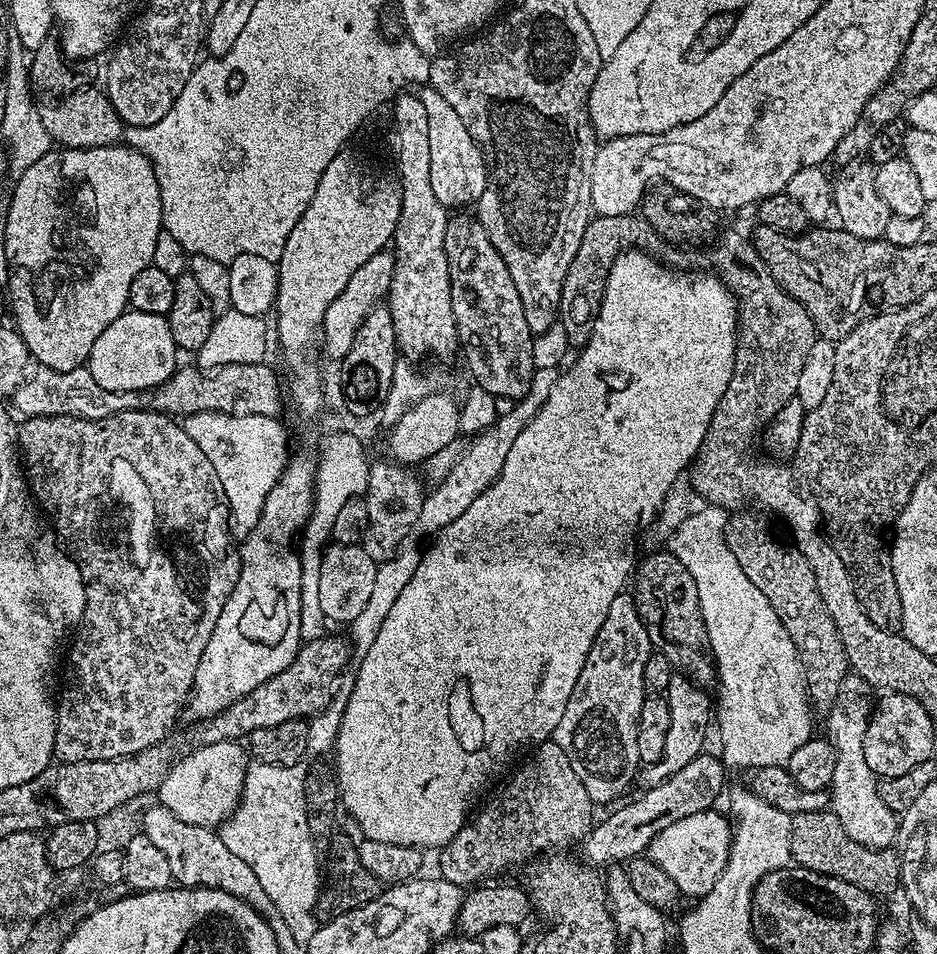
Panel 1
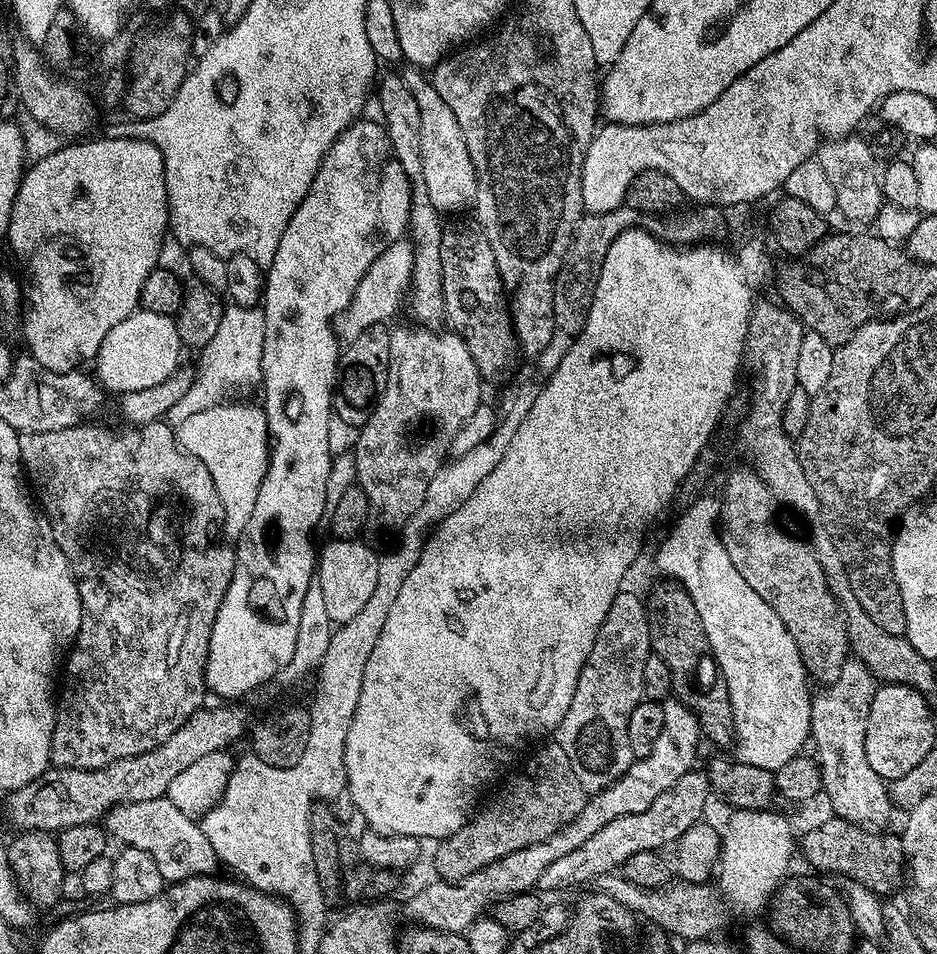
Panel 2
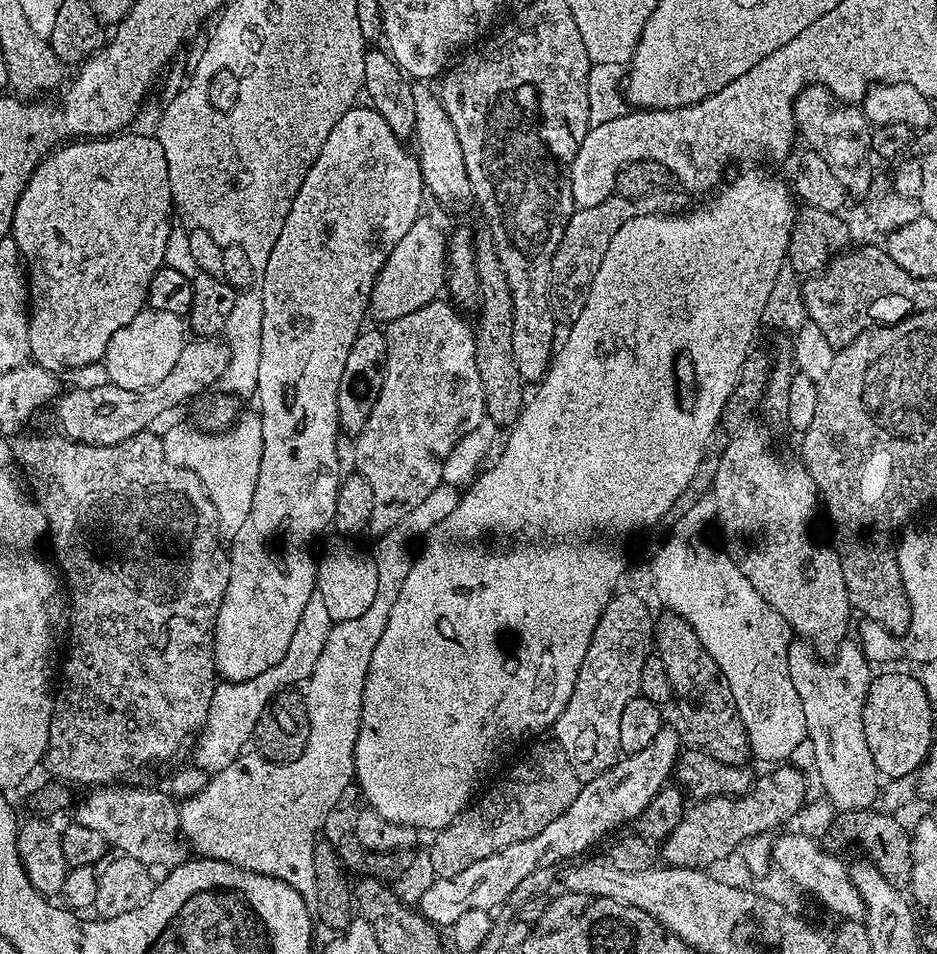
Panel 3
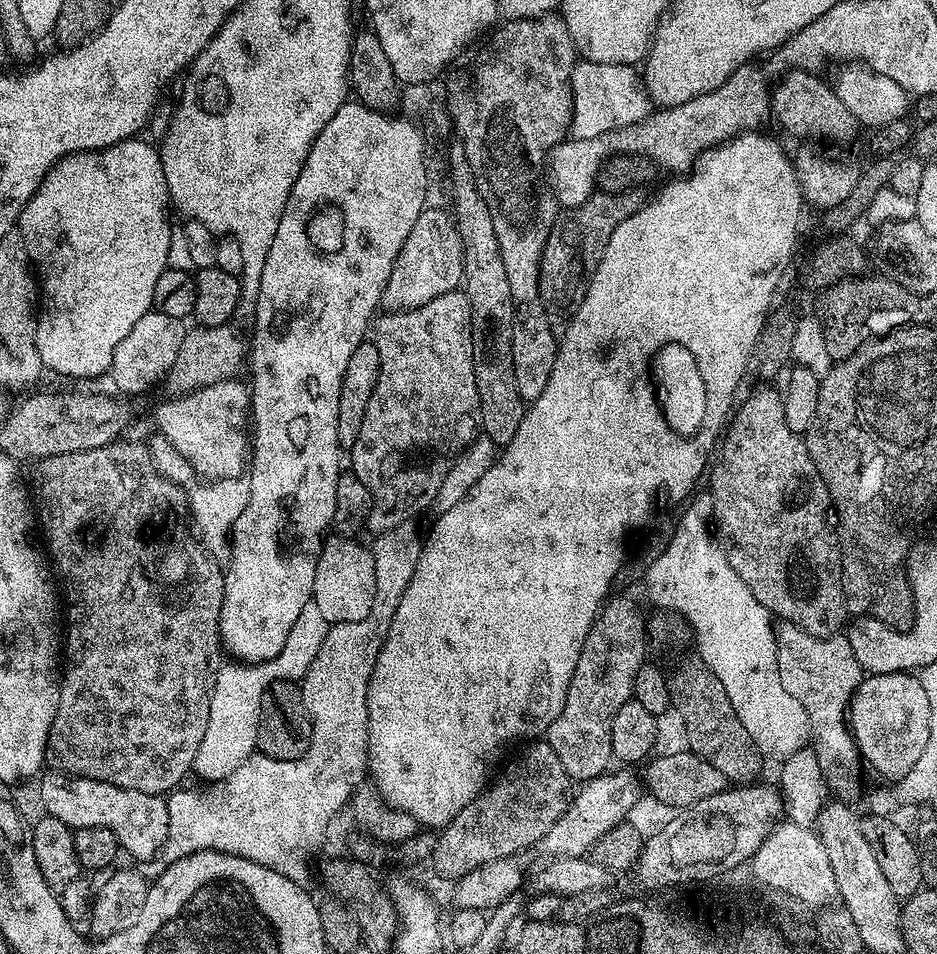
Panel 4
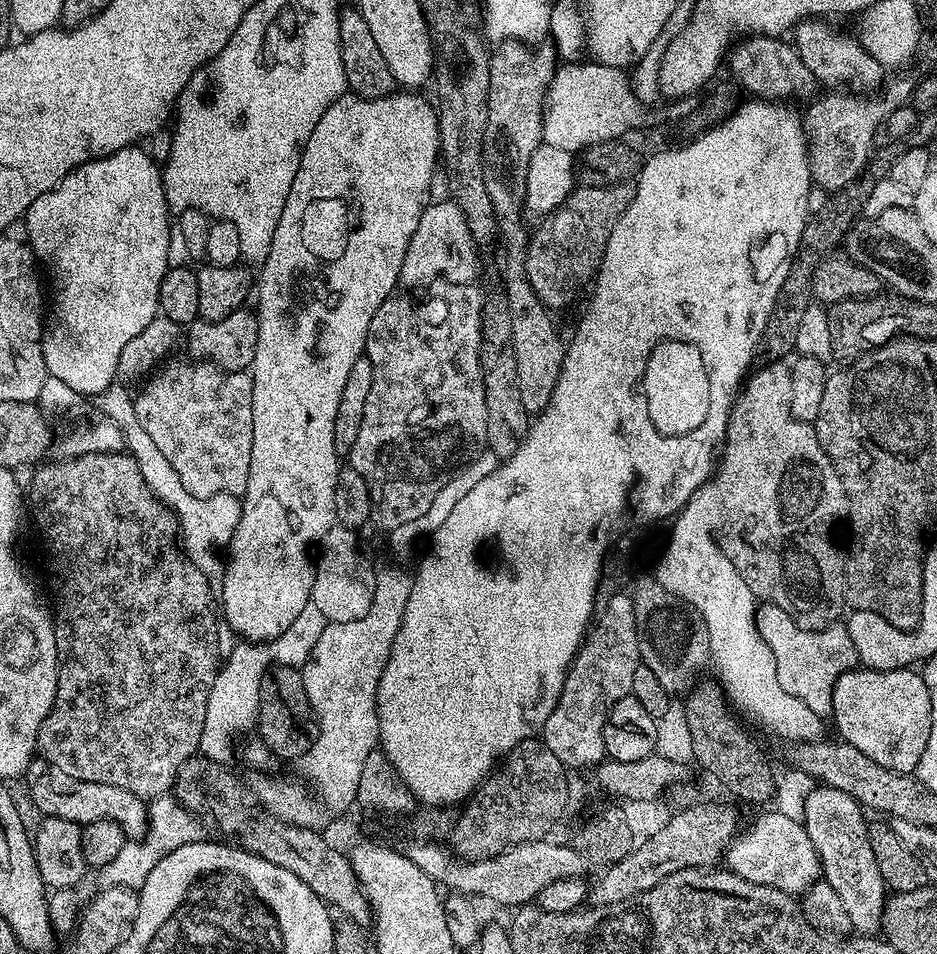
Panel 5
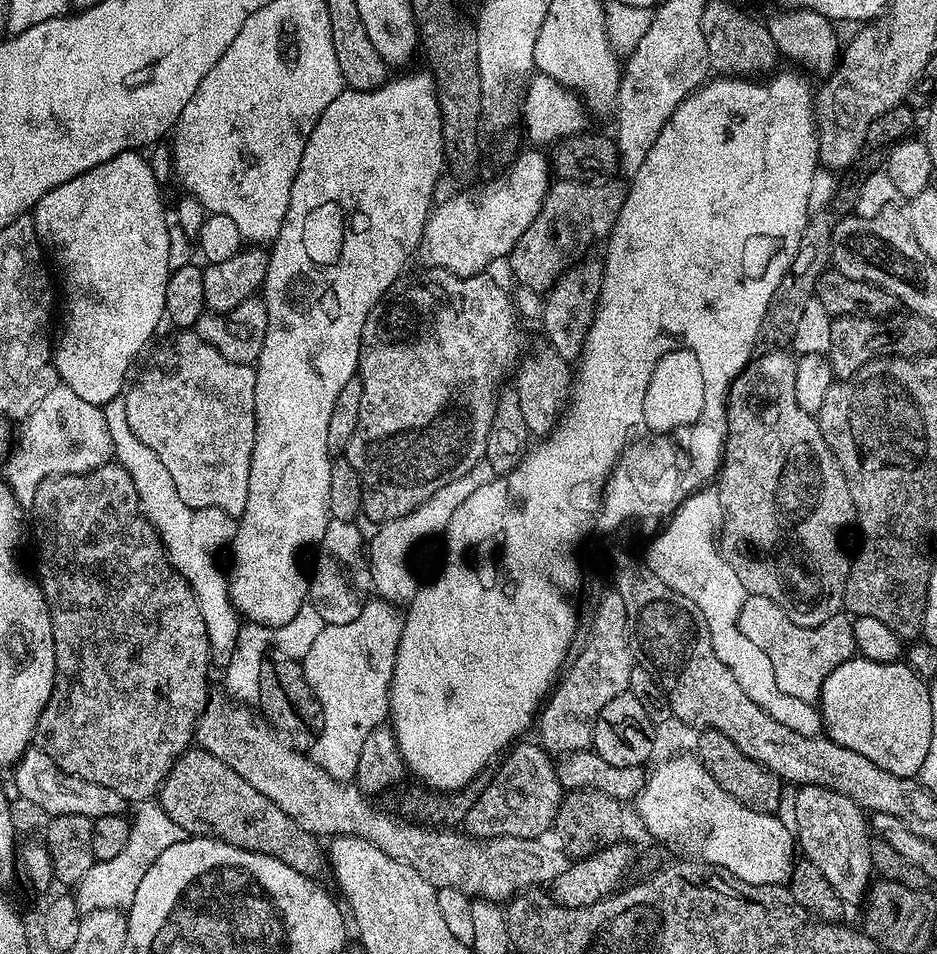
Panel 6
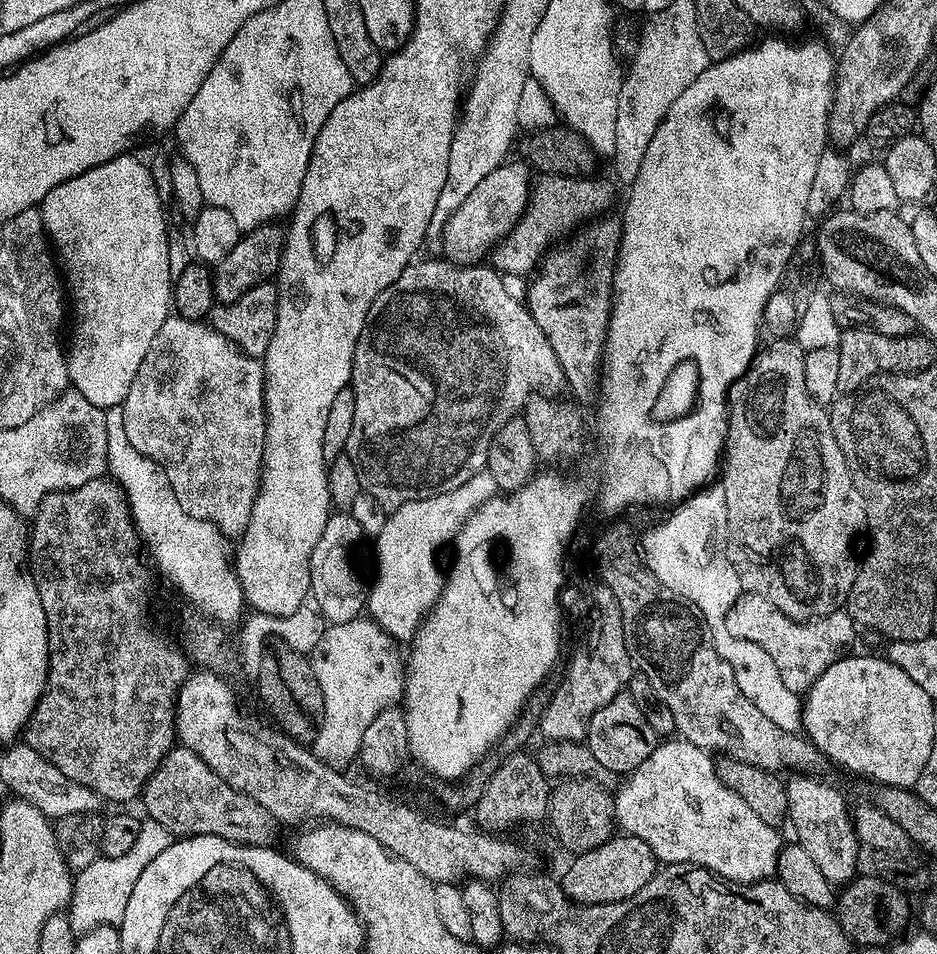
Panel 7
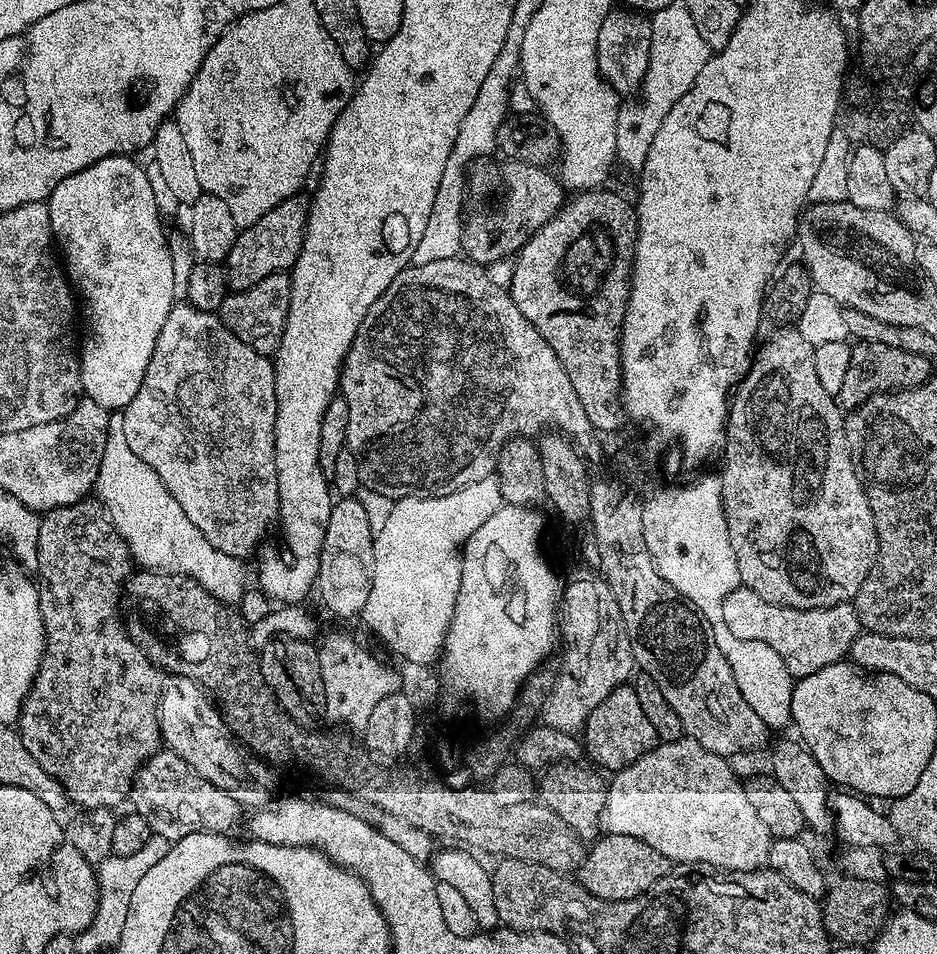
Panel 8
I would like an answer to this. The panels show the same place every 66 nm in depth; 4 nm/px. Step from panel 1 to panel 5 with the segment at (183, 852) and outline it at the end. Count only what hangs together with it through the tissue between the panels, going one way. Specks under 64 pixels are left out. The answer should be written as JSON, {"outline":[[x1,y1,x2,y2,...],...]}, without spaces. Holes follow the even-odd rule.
{"outline":[[40,758,33,759,28,767,27,780,32,804,44,816,66,818,81,826,103,820,118,822,128,838,143,838,148,832,148,804,138,794,122,790,122,786,106,786,102,782,70,778,70,774,62,774,57,768,46,766,45,761]]}

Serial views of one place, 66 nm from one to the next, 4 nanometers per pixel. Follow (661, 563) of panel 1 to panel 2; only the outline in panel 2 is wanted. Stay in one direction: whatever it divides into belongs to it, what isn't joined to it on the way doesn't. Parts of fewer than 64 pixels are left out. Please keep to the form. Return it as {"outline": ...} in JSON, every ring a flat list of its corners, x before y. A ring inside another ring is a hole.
{"outline":[[660,582,646,596,648,609,648,625,652,631,652,651,662,658,666,666,670,666,672,690,675,699,688,707,700,724,700,734,718,747,724,748,733,743,736,735,734,714,730,706,730,694,720,675,720,668,706,638,706,630,702,630,702,618,698,618,698,610,694,610,694,602,690,594,679,582]]}

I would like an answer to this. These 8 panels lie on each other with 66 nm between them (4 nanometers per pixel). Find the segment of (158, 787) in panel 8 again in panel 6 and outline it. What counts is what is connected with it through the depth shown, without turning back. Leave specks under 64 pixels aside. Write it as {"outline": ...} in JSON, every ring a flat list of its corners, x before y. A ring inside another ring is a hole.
{"outline":[[189,747,174,762,170,774,160,785,158,803,186,834,211,836,224,840,242,850,266,854,286,862,304,876,315,877,322,864,322,844,311,832,302,830,266,794,258,794,246,778,234,774,220,758,214,758,206,749]]}

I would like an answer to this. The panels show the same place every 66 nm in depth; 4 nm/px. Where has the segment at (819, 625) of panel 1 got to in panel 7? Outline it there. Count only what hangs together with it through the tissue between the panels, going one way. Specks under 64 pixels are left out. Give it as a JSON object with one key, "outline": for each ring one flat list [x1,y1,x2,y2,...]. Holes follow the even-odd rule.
{"outline":[[777,338,767,346,761,347,752,357,752,363,744,371,744,375,732,383,726,392,726,435,722,453,722,487,726,494,726,518,728,534,726,551,732,557,732,565,740,579,740,587,744,592,753,592,778,606,782,614,799,620,817,620,819,616,829,616,834,611,843,609,848,599,848,591,852,589,858,569,858,556,852,553,852,539,865,529,864,499,854,486,854,478,846,466,846,458,838,446,832,433,832,418,829,409,820,404,806,388,805,351,792,338]]}

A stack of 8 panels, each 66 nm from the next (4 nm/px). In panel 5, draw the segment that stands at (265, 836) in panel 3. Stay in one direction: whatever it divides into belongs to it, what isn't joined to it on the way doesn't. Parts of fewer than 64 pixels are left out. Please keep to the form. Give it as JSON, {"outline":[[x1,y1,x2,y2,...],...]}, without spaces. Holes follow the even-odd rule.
{"outline":[[380,568,376,573,374,586,374,602,370,602,370,610,358,622,325,623,322,634,318,634,318,642,314,642,314,650,310,650,310,658,302,665,302,682,306,686,306,698,316,717,316,741,310,746,308,755,303,757,304,772,313,784,312,788,320,803,310,802,308,796,298,786,291,786,286,780,260,780,254,784,254,795,264,809,288,824,296,824,305,828,310,823,317,823,326,810,343,808,348,804,355,792,356,781,359,780,360,767,364,757,377,751,380,738,376,695,382,670,390,658,390,650,394,638,398,634,398,626,402,626,402,614,406,610,406,598,410,598,412,576,400,568],[175,795,156,796,148,804,148,832,141,840,132,838,122,846,122,851,110,862,110,866,99,869,101,885,110,888,130,888,138,890,148,877,148,869,152,868,166,854,178,850,178,846,190,846,194,842,205,839,206,832,200,829,201,821,188,812,176,801]]}

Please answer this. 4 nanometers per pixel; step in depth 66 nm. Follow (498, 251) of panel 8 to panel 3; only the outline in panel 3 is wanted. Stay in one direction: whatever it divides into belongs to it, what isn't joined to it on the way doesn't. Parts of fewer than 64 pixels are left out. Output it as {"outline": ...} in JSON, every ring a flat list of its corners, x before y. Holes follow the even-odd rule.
{"outline":[[665,188,648,194,643,198,628,199,615,194,608,196,605,202,598,206,577,209,563,232,562,242,551,262,551,278,549,280,549,300,551,302,552,316,557,325,571,325,578,320,584,309,586,296,589,294,590,283,594,280,596,268,606,249,610,246,611,238,618,234,628,221,634,218,648,216,664,216,669,213,668,200,676,200,680,194,673,188]]}

